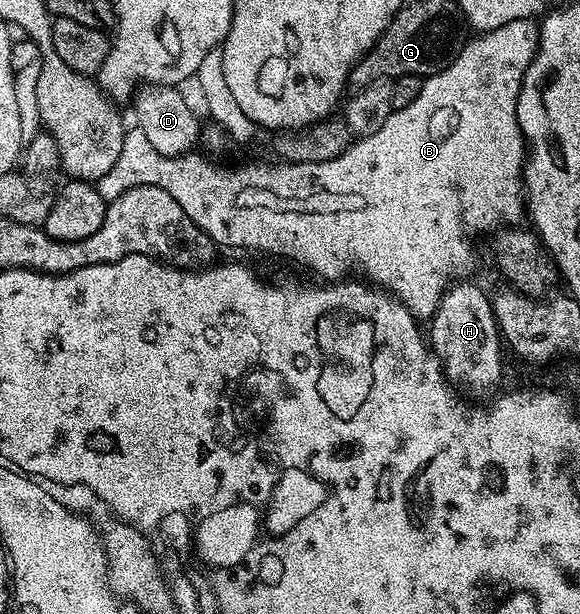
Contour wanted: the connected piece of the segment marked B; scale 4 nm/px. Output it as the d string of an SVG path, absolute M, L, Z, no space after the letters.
M533 20L513 21L504 23L504 27L496 27L491 33L483 33L467 40L460 55L448 67L444 67L439 73L433 73L431 77L425 78L420 95L404 107L403 110L394 110L388 115L384 127L367 137L355 140L344 155L327 161L309 161L308 163L277 163L278 165L242 165L239 169L221 169L210 161L195 155L183 155L180 157L169 157L160 155L152 143L148 143L148 135L137 127L127 128L124 135L124 147L120 151L120 159L112 166L112 171L104 175L96 182L100 195L108 203L120 199L124 191L132 187L160 187L160 191L168 191L180 207L184 207L184 215L196 223L202 231L214 240L215 246L227 245L230 249L263 249L266 253L279 253L282 257L295 257L303 261L314 273L319 273L322 279L338 279L343 276L345 269L362 268L361 276L367 282L381 287L387 293L398 298L400 304L408 307L408 311L416 318L429 319L438 310L440 299L447 291L452 279L462 279L466 272L474 265L474 240L481 235L482 229L501 230L503 227L514 227L528 209L528 201L524 196L524 170L528 160L528 146L522 135L522 128L516 115L516 103L520 95L520 87L524 75L534 58L534 52L538 50L538 25Z

